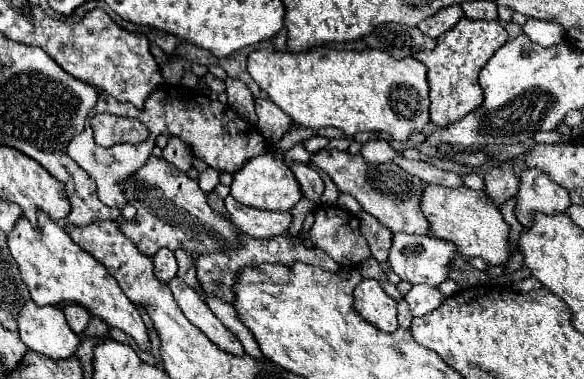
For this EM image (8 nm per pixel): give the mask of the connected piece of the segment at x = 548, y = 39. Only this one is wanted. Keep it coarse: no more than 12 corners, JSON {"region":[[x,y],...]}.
{"region":[[529,18],[523,32],[539,46],[565,40],[565,30],[547,20]]}

